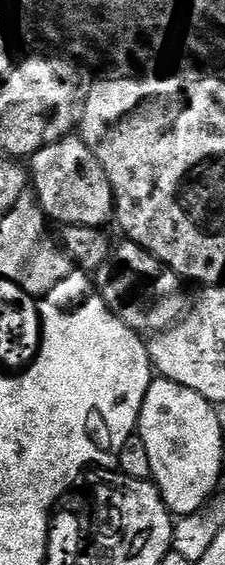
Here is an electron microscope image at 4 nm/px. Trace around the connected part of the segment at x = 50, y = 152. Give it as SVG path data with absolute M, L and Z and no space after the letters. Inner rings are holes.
M71 135L63 137L62 140L44 147L40 151L36 151L34 156L29 158L28 161L28 176L34 186L34 196L37 197L42 212L46 214L51 222L58 221L57 224L59 226L79 225L80 227L96 227L97 229L101 229L107 224L106 220L111 220L114 217L114 192L108 183L108 175L104 171L104 167L100 167L100 159L96 159L96 155L92 155L92 151L83 143L81 136Z

